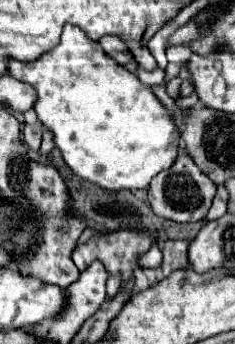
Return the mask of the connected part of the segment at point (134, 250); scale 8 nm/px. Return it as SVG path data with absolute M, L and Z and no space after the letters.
M115 231L113 235L95 235L87 243L75 247L73 263L79 271L85 271L93 261L101 261L109 277L121 277L121 285L133 279L139 267L139 257L149 251L155 237L141 235L137 231Z

